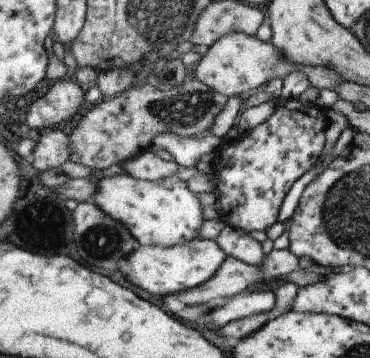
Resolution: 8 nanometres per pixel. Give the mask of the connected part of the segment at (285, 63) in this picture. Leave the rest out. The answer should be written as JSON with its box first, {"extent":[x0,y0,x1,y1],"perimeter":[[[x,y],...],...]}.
{"extent":[190,31,342,98],"perimeter":[[[235,31],[225,33],[221,38],[211,43],[206,52],[200,55],[198,62],[190,68],[192,77],[227,98],[238,96],[244,91],[250,91],[250,89],[256,89],[258,85],[262,85],[264,81],[268,82],[274,77],[283,80],[290,72],[299,72],[308,80],[310,86],[317,88],[331,89],[332,86],[342,81],[337,73],[329,69],[318,66],[303,66],[291,62],[283,54],[283,51],[277,50],[270,41],[262,41],[254,35]]]}

